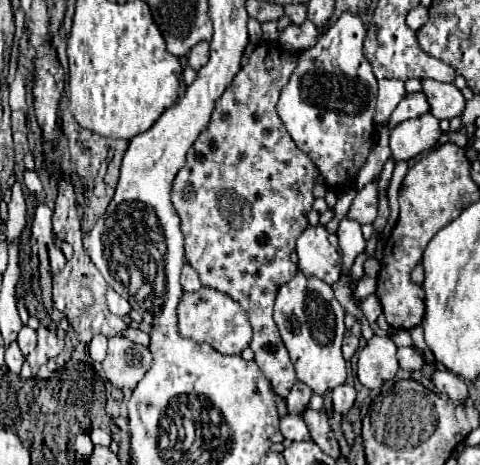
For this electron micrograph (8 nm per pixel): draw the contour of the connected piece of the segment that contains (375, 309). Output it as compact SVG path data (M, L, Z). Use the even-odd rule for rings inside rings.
M370 295L370 297L366 297L366 301L362 301L362 303L360 303L360 309L362 309L362 313L366 315L366 319L368 319L374 334L382 337L391 337L396 333L394 328L382 330L376 324L378 315L382 313L382 305L380 305L380 301L378 301L378 297L376 297L376 295Z

